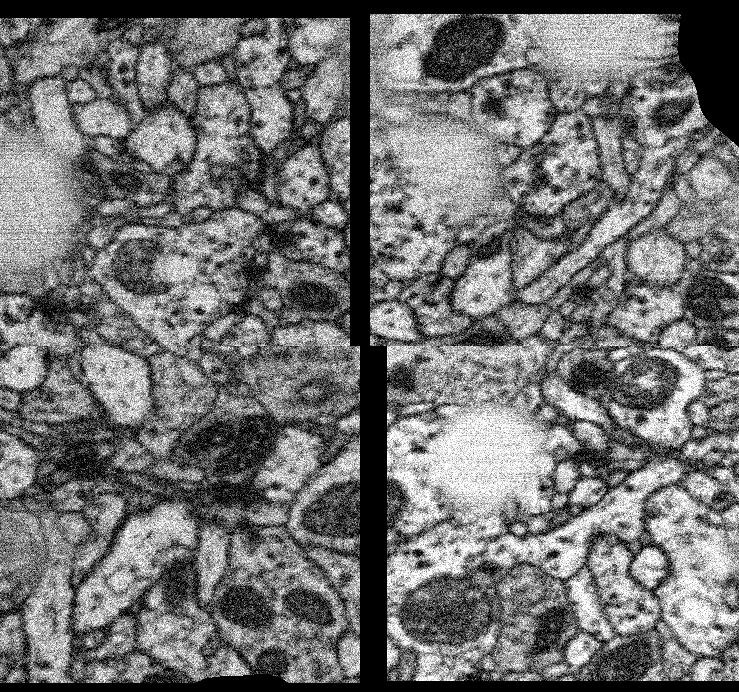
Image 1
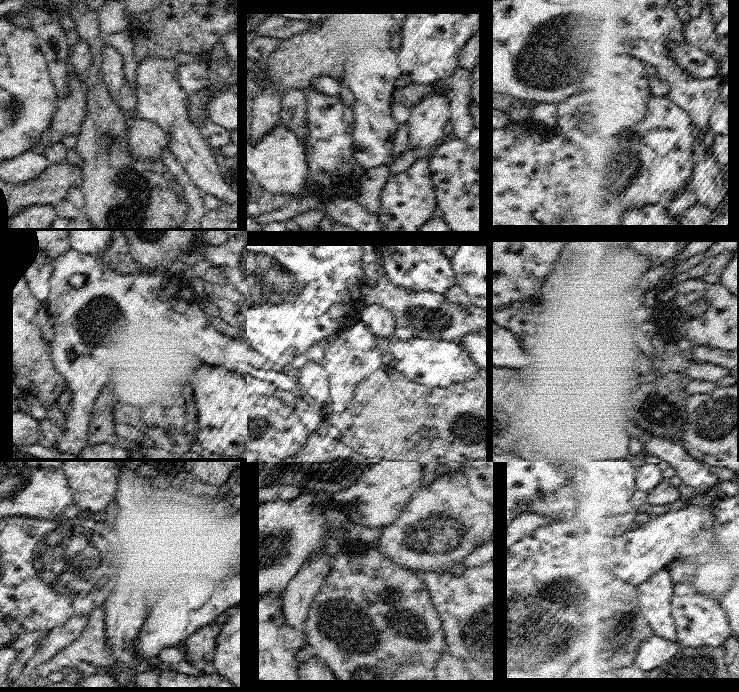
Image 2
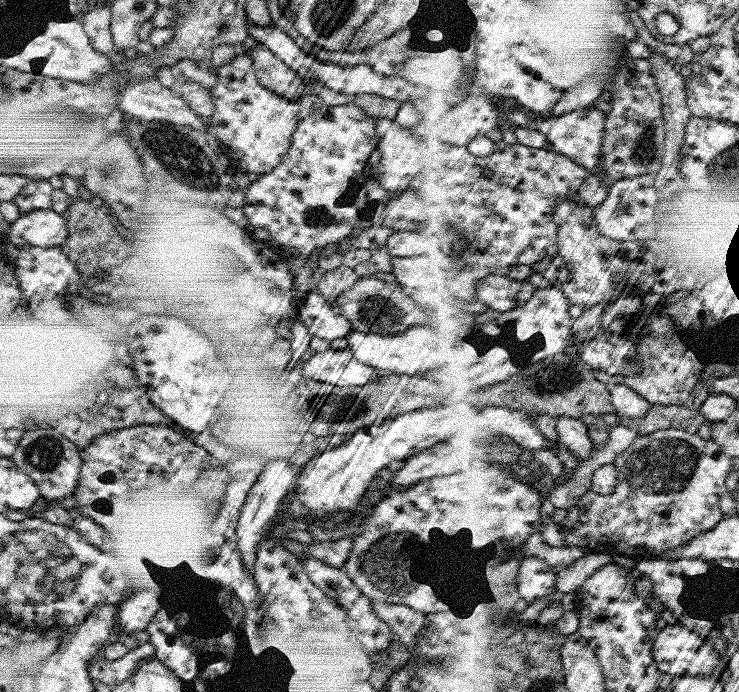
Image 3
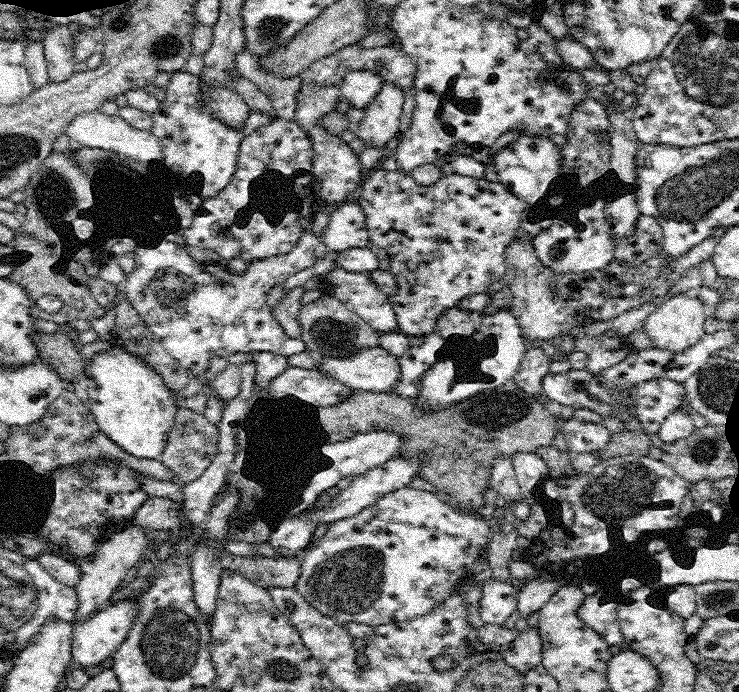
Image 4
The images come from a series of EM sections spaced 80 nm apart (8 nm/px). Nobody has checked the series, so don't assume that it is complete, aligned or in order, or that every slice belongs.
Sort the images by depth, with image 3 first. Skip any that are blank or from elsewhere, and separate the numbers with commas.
3, 4, 1, 2

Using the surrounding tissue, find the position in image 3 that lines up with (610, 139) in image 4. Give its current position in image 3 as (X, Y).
(665, 113)

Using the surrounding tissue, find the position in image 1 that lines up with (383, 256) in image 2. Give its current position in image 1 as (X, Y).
(274, 238)

